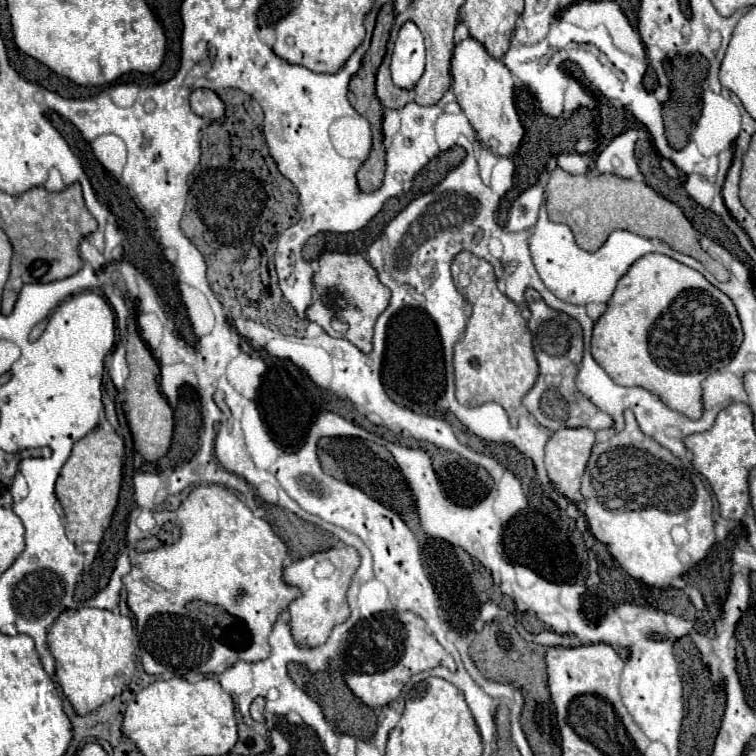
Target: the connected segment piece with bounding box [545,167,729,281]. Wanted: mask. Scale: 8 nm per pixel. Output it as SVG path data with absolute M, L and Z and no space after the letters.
M555 167L549 183L547 183L547 199L545 199L549 221L559 221L571 227L575 233L575 241L581 249L587 249L589 253L599 249L603 241L613 233L615 229L627 229L631 233L637 233L647 239L661 239L667 245L671 245L675 251L691 255L703 263L707 271L711 271L719 281L727 281L729 273L727 269L711 259L697 241L697 231L687 221L683 211L661 197L657 191L653 191L647 183L639 183L633 179L623 179L617 175L571 175L563 171L561 167Z

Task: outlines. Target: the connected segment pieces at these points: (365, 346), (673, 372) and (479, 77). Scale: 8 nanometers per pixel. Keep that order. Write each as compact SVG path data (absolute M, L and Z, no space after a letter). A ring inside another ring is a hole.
M323 253L319 257L319 273L313 275L313 285L317 299L313 299L313 305L307 309L307 319L319 323L329 335L345 337L359 351L369 353L375 317L383 313L391 299L391 291L379 281L377 271L359 253ZM335 315L349 323L349 331L345 335L339 335L331 329L329 321Z
M647 253L637 259L619 279L607 311L593 327L591 353L617 385L643 387L655 393L669 409L699 419L703 413L701 381L713 371L713 365L725 365L743 341L741 323L731 299L713 287L699 271L661 253Z
M473 37L463 39L461 43L455 45L453 49L453 57L451 57L451 79L453 79L453 93L457 97L457 103L461 105L461 109L465 111L469 123L473 125L475 133L479 135L479 139L483 141L483 145L493 151L495 155L513 155L523 139L523 127L519 123L515 105L513 105L513 77L511 71L495 57L491 57L487 53L487 49Z

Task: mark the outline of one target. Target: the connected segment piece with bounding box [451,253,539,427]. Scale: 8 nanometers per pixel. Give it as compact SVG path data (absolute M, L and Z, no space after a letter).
M459 253L453 261L453 281L455 287L459 289L459 293L471 303L473 311L467 323L467 331L465 331L465 339L459 341L455 345L455 387L457 387L457 399L461 405L469 405L469 407L477 407L483 403L499 403L507 415L511 425L517 425L517 409L521 405L521 399L525 397L525 393L533 387L535 379L537 379L537 361L533 355L533 345L531 345L531 333L527 331L527 321L521 317L519 307L497 289L497 279L493 273L493 267L485 261L479 259L471 253Z

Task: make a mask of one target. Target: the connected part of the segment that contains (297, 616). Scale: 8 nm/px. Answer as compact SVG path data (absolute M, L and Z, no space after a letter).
M341 547L341 549L329 549L323 553L315 553L299 561L293 561L283 571L283 581L301 591L301 595L289 605L289 613L291 613L289 627L299 647L323 645L331 629L349 617L347 613L349 605L347 605L345 593L357 567L359 567L359 553L353 547Z

